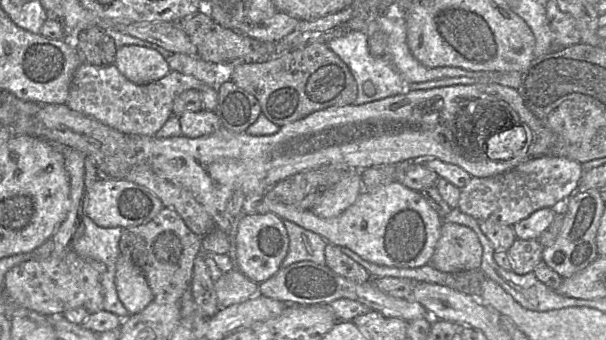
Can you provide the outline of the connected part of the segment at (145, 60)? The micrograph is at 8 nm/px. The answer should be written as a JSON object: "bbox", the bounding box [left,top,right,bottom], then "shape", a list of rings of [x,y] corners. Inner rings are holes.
{"bbox":[114,45,171,85],"shape":[[[136,45],[118,48],[114,65],[125,78],[137,85],[150,84],[171,71],[158,51]]]}

